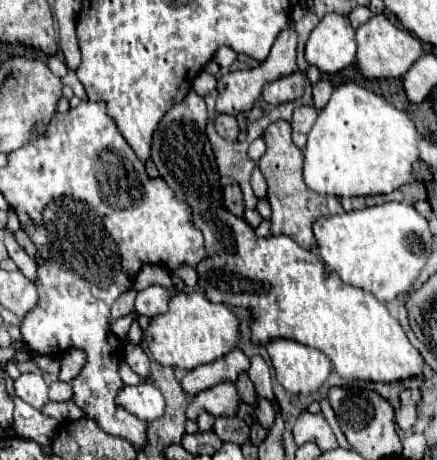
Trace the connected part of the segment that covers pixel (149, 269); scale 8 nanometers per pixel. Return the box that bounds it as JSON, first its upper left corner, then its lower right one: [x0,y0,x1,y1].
[134,264,172,291]

